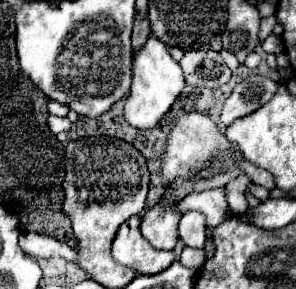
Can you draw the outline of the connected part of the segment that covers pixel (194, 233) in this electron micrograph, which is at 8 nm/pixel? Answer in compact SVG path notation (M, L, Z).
M186 211L178 225L178 235L188 247L202 249L206 243L204 227L206 227L206 223L204 223L204 215L200 211Z

